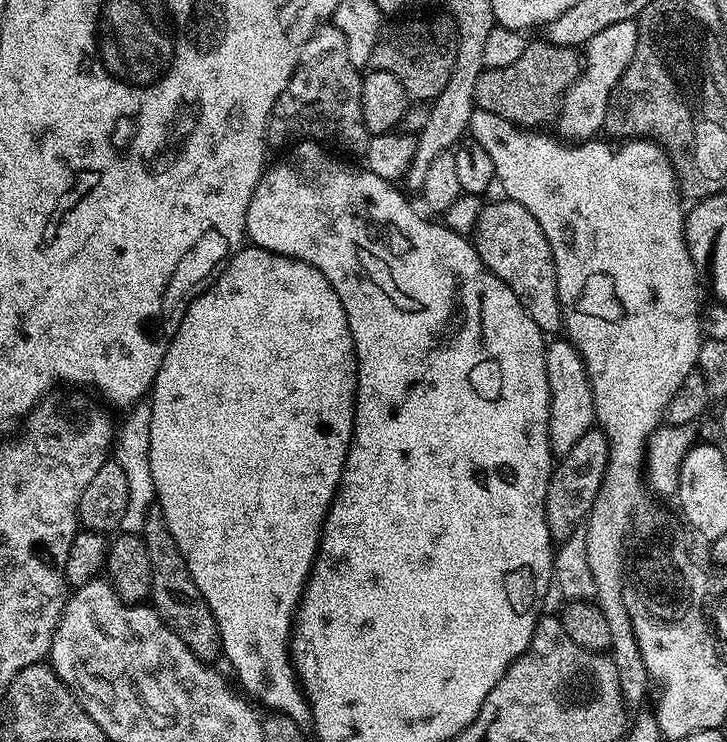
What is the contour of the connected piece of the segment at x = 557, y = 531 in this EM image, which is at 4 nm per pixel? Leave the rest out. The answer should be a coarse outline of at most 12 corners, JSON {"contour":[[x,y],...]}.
{"contour":[[582,434],[546,490],[553,541],[582,528],[608,465],[608,439]]}

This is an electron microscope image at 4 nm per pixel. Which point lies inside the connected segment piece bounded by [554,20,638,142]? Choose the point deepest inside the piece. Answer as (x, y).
(581, 113)

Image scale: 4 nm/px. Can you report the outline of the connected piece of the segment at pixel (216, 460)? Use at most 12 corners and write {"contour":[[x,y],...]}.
{"contour":[[241,247],[188,303],[150,474],[257,705],[358,411],[346,310]]}

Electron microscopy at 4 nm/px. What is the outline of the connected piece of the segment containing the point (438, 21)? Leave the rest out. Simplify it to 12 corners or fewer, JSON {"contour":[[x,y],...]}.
{"contour":[[451,16],[385,23],[371,67],[431,102],[454,70]]}

